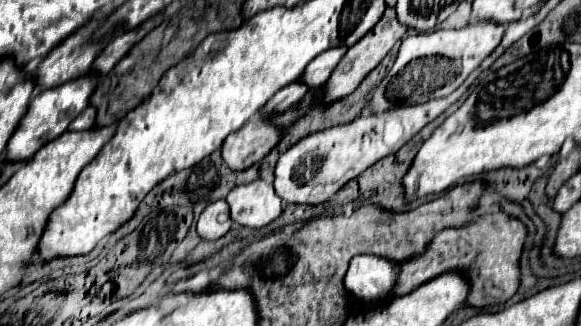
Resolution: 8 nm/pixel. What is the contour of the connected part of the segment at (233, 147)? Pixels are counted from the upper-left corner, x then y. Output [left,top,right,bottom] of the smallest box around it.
[221,116,279,170]

